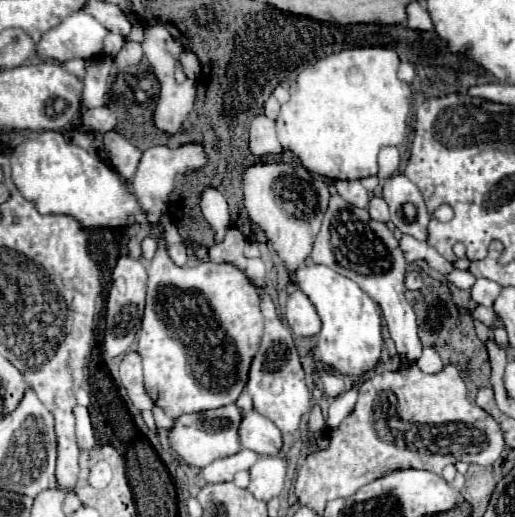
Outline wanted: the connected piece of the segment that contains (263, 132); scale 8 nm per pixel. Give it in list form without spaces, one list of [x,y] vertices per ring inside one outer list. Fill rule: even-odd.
[[[258,114],[258,118],[252,120],[250,126],[250,150],[254,156],[266,156],[282,152],[282,146],[276,136],[274,120],[270,120],[266,114]]]

